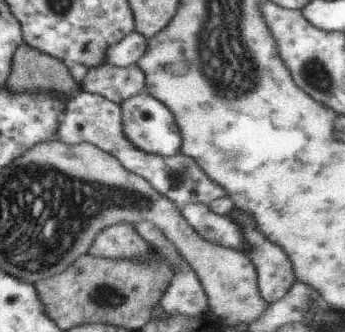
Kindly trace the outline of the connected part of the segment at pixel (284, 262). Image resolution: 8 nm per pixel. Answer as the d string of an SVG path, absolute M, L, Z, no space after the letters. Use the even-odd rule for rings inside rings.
M235 207L227 215L231 217L240 228L242 240L245 247L248 247L248 253L246 254L251 262L256 266L258 271L258 285L262 293L262 297L271 304L277 301L281 301L287 293L293 288L293 284L296 278L294 271L294 265L290 261L290 257L286 254L280 246L277 246L274 242L271 242L259 229L254 227L254 220L251 215L248 215L243 209Z

